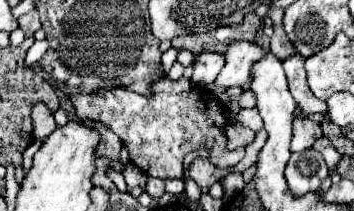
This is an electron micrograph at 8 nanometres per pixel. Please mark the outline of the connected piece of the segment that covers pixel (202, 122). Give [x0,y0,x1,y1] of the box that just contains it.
[69,76,245,178]

